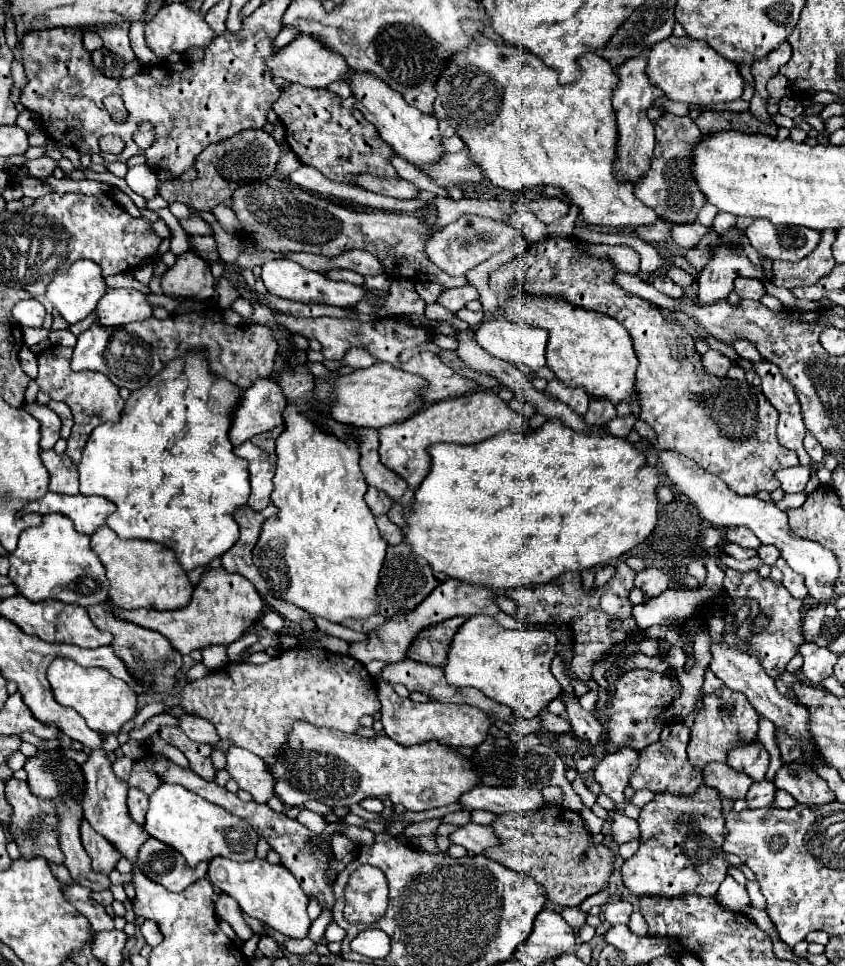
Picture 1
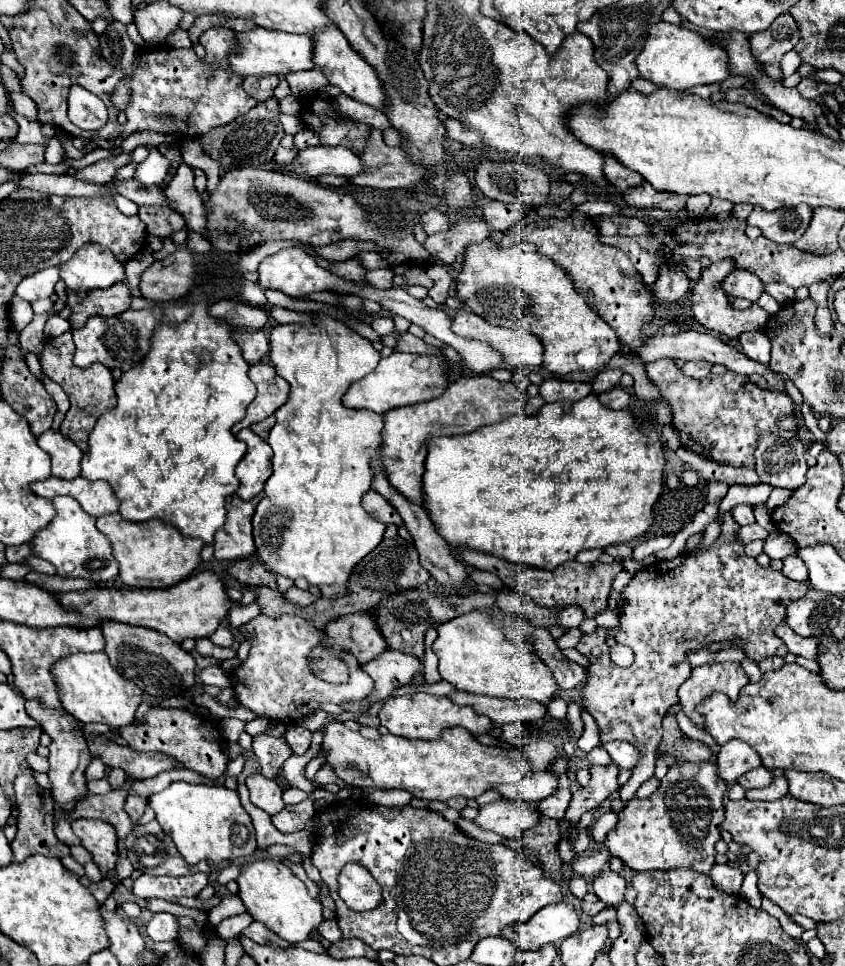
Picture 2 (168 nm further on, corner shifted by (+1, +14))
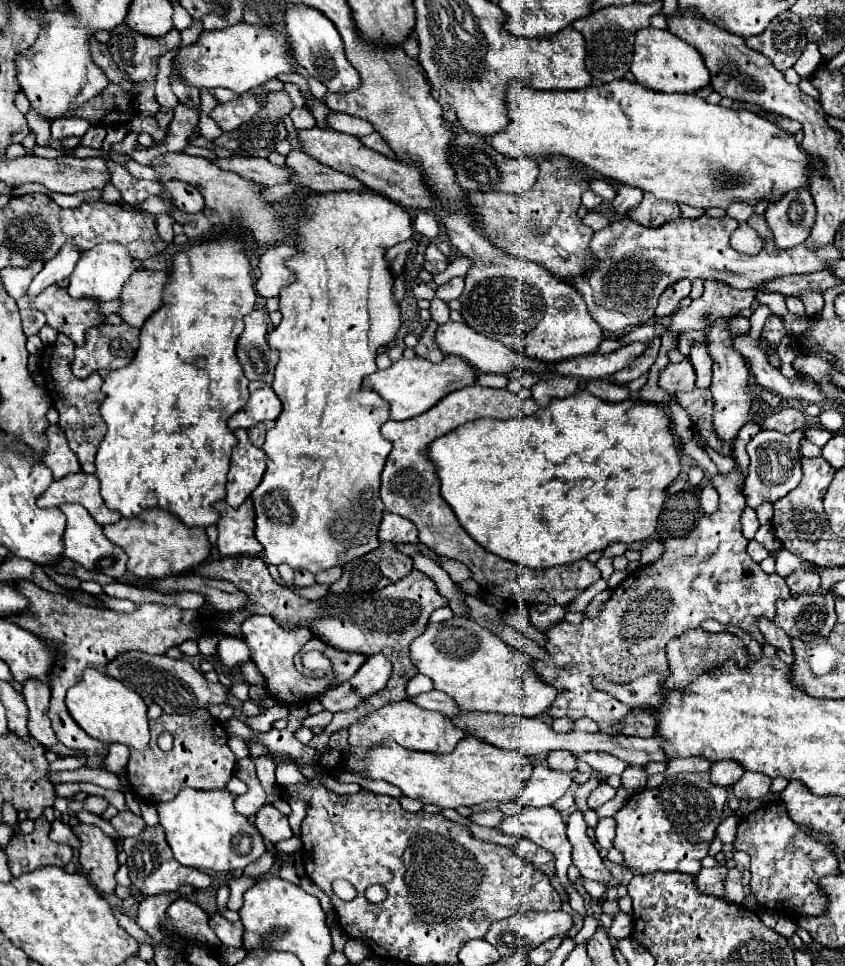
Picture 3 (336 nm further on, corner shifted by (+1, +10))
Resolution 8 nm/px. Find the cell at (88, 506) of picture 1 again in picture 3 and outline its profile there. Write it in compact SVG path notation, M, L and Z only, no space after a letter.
M77 472L77 474L63 476L61 480L55 480L51 484L51 488L37 500L37 504L41 508L59 506L65 502L85 506L89 510L89 514L93 516L93 520L101 526L115 524L121 520L119 512L113 512L105 506L103 498L99 494L99 480L95 474Z

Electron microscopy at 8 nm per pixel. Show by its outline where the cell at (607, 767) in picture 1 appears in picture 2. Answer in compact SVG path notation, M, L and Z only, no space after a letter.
M611 762L609 766L591 766L589 772L591 782L587 784L587 790L573 794L573 800L565 812L565 818L573 824L577 824L587 810L597 808L605 798L609 798L615 790L619 790L617 782L619 766L615 762Z

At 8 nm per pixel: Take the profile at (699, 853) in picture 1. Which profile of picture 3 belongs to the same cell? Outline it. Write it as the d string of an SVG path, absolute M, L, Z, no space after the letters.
M709 772L701 774L675 774L663 780L659 788L645 788L637 794L633 794L625 806L613 816L617 826L617 836L613 840L613 846L625 856L625 864L639 874L647 872L683 872L683 874L697 874L701 870L701 860L709 852L709 844L715 838L715 830L723 820L723 808L727 802L727 790L717 788L709 780Z

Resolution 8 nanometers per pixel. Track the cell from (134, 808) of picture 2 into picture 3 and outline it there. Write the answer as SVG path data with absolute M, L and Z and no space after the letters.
M119 812L117 816L113 816L109 820L109 824L115 828L115 832L121 836L121 838L127 838L127 836L139 836L147 824L141 816L133 814L133 812Z

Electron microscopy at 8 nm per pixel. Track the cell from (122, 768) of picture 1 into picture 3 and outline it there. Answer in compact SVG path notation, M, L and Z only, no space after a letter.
M87 796L87 800L85 800L85 810L91 814L97 814L97 816L101 816L107 810L107 806L109 806L107 800L101 796Z

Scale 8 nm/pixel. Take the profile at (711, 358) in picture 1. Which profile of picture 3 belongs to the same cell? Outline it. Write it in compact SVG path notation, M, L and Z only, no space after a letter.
M683 360L679 364L667 364L661 374L659 374L659 382L657 382L669 396L673 402L677 392L691 392L695 388L695 370L691 366L689 360Z

